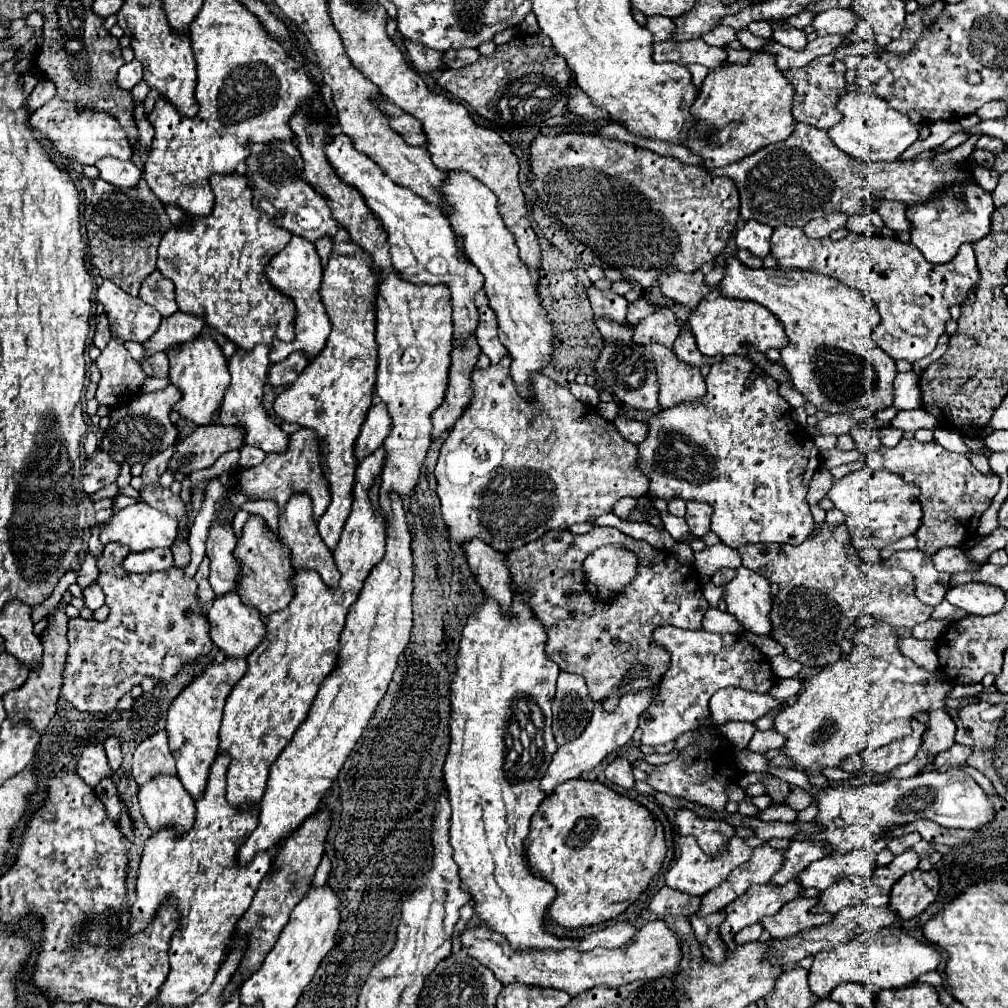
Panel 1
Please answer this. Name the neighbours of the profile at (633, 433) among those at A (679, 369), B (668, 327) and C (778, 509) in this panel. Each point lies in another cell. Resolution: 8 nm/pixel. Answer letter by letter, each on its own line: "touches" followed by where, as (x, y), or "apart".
A: apart
B: apart
C: touches (646, 434)

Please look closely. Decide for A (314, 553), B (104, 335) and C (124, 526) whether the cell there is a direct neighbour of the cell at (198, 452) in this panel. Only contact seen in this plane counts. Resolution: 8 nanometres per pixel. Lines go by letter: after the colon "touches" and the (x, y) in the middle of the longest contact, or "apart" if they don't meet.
A: apart
B: apart
C: apart

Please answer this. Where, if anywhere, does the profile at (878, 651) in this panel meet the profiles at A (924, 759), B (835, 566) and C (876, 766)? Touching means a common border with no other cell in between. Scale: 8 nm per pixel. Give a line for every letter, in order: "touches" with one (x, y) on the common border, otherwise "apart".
A: touches (935, 709)
B: touches (886, 623)
C: touches (893, 740)

